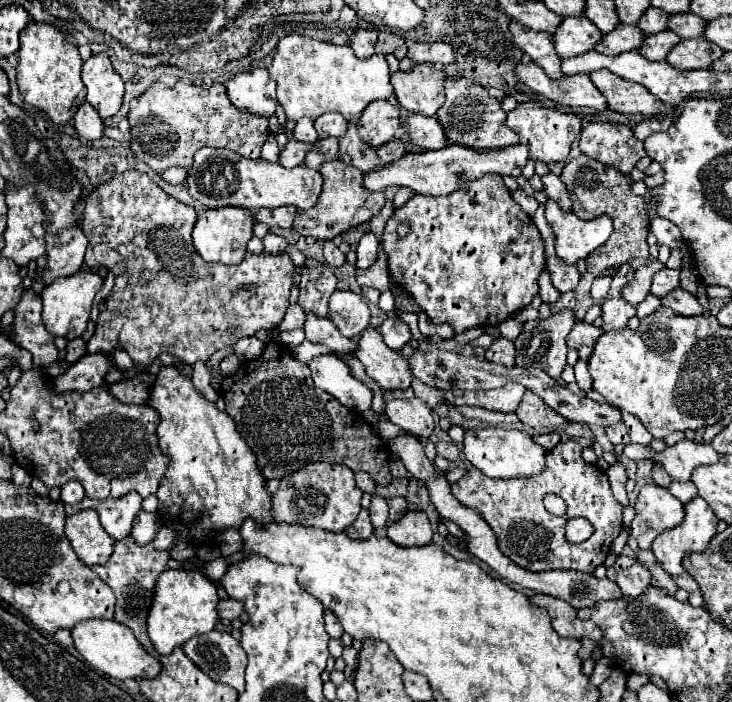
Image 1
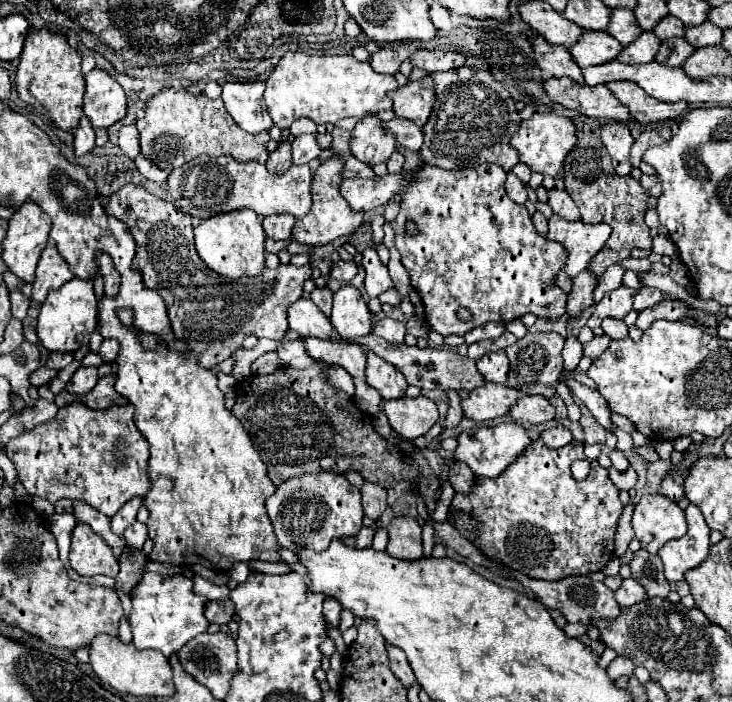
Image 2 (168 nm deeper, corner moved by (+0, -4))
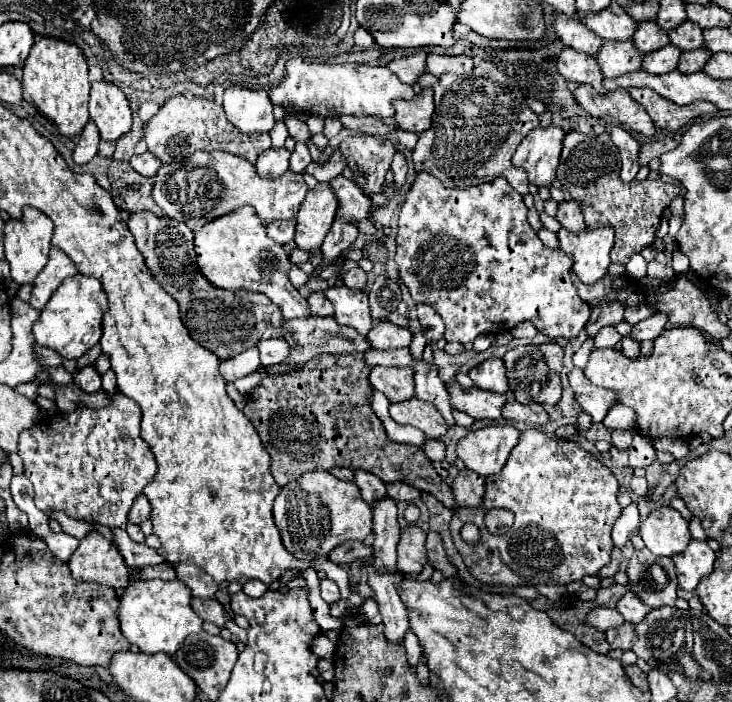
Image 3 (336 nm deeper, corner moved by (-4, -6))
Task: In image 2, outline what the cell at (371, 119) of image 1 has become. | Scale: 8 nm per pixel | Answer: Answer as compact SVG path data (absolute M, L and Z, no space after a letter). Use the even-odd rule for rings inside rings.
M365 116L353 128L349 146L357 160L375 166L389 160L395 150L395 138L381 128L381 120L377 116Z

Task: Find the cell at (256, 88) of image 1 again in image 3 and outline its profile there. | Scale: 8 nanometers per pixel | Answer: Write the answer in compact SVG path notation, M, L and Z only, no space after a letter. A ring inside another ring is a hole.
M231 86L225 90L223 108L229 122L247 134L269 132L275 124L273 106L265 90L247 90Z

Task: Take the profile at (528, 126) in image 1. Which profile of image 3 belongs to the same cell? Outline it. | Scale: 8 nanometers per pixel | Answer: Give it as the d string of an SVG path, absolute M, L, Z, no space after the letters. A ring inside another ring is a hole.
M537 126L531 130L513 154L513 166L523 168L529 174L529 182L535 186L557 184L557 164L563 148L565 132L559 126Z

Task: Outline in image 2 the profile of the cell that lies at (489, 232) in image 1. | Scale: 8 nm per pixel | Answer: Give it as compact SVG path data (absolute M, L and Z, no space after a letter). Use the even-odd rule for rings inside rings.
M485 164L475 170L421 166L401 190L401 210L391 224L395 230L395 246L401 252L401 264L409 272L413 290L423 300L429 326L443 336L465 336L469 330L487 322L507 324L527 312L545 320L557 320L567 312L567 294L551 284L553 276L565 266L567 250L537 234L527 208L507 196L505 178L507 174L497 164ZM405 222L413 222L417 234L407 234ZM459 308L469 310L471 318L467 322L457 316Z

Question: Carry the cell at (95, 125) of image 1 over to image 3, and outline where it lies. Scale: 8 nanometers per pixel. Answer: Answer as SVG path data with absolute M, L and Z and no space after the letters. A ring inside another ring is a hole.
M87 122L83 132L77 138L77 146L73 150L73 162L75 164L87 164L95 154L97 154L97 144L99 144L99 132L93 122Z

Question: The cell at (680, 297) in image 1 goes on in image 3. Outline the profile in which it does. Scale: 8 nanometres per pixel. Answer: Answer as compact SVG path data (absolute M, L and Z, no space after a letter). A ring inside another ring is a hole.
M657 312L657 314L641 320L639 324L635 324L633 330L631 330L631 334L633 334L639 342L643 342L643 340L653 340L655 336L659 336L659 334L663 332L665 324L667 324L667 316L661 316L661 312Z

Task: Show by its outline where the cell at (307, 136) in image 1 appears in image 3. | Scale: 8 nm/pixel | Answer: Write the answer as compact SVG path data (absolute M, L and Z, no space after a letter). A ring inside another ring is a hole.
M297 142L295 150L293 150L293 154L291 154L291 160L289 160L289 170L293 170L293 172L303 172L309 162L311 162L309 148L307 148L303 142Z

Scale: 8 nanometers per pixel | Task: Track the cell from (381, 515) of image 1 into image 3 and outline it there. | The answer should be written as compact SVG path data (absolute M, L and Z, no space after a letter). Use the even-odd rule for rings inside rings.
M355 470L355 484L361 490L363 500L371 506L375 500L383 500L387 496L387 486L371 472L365 470Z

